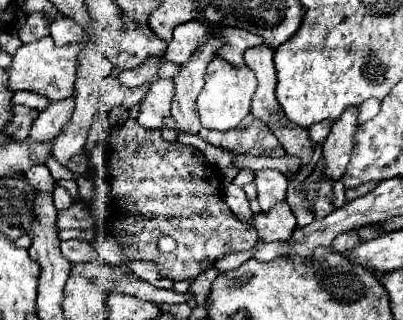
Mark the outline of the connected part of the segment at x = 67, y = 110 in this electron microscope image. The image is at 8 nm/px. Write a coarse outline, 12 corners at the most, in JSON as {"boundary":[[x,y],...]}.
{"boundary":[[74,97],[52,101],[30,137],[54,139],[68,123]]}

